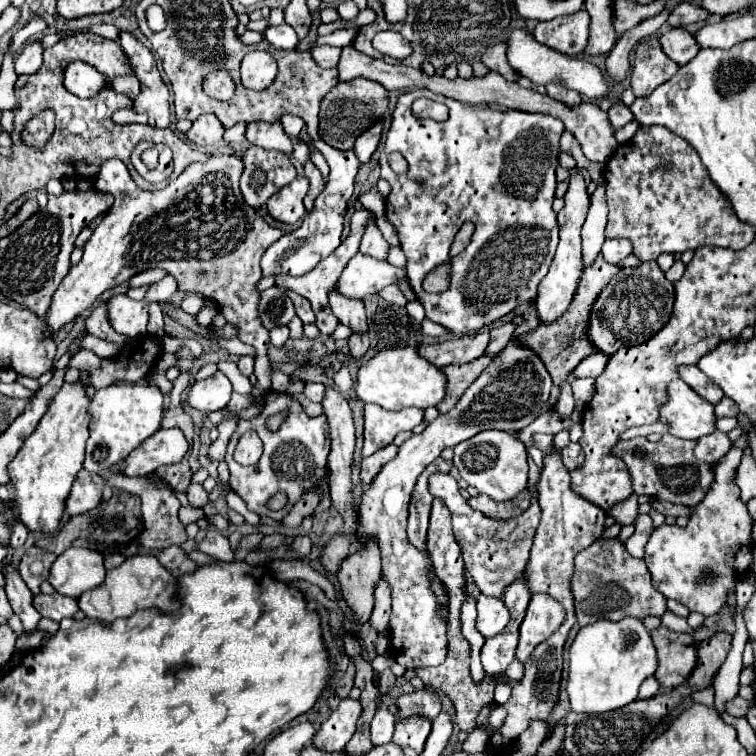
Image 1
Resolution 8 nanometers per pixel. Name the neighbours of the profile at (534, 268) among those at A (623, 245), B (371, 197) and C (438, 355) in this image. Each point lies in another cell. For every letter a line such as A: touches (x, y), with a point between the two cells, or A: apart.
A: apart
B: touches (384, 206)
C: touches (467, 334)

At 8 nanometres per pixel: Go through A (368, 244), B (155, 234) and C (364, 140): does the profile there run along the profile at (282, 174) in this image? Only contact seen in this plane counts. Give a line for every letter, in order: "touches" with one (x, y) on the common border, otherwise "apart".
A: apart
B: touches (240, 190)
C: apart

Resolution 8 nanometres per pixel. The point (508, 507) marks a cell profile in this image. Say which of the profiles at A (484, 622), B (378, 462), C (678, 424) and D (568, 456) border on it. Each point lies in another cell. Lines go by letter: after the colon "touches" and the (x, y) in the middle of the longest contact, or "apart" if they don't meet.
A: apart
B: apart
C: apart
D: apart

